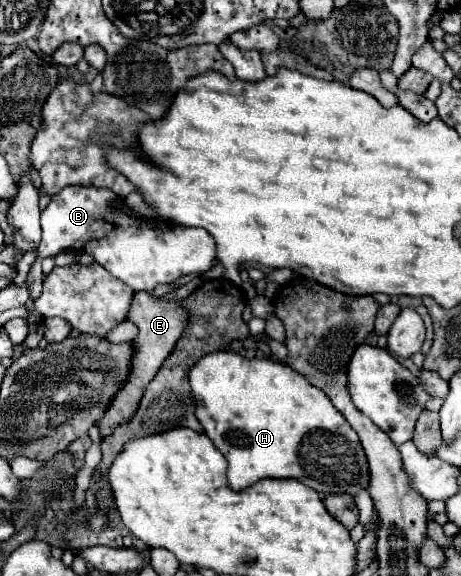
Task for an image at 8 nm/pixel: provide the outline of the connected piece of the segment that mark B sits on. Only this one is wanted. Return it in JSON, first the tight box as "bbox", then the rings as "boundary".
{"bbox":[38,186,216,292],"boundary":[[[66,186],[52,196],[48,208],[42,212],[42,242],[38,246],[40,258],[56,256],[64,250],[78,250],[92,254],[112,276],[126,282],[134,292],[152,290],[158,284],[170,284],[180,276],[204,274],[216,262],[216,244],[204,228],[186,228],[164,222],[164,236],[152,220],[140,220],[112,208],[118,196],[104,188]]]}

